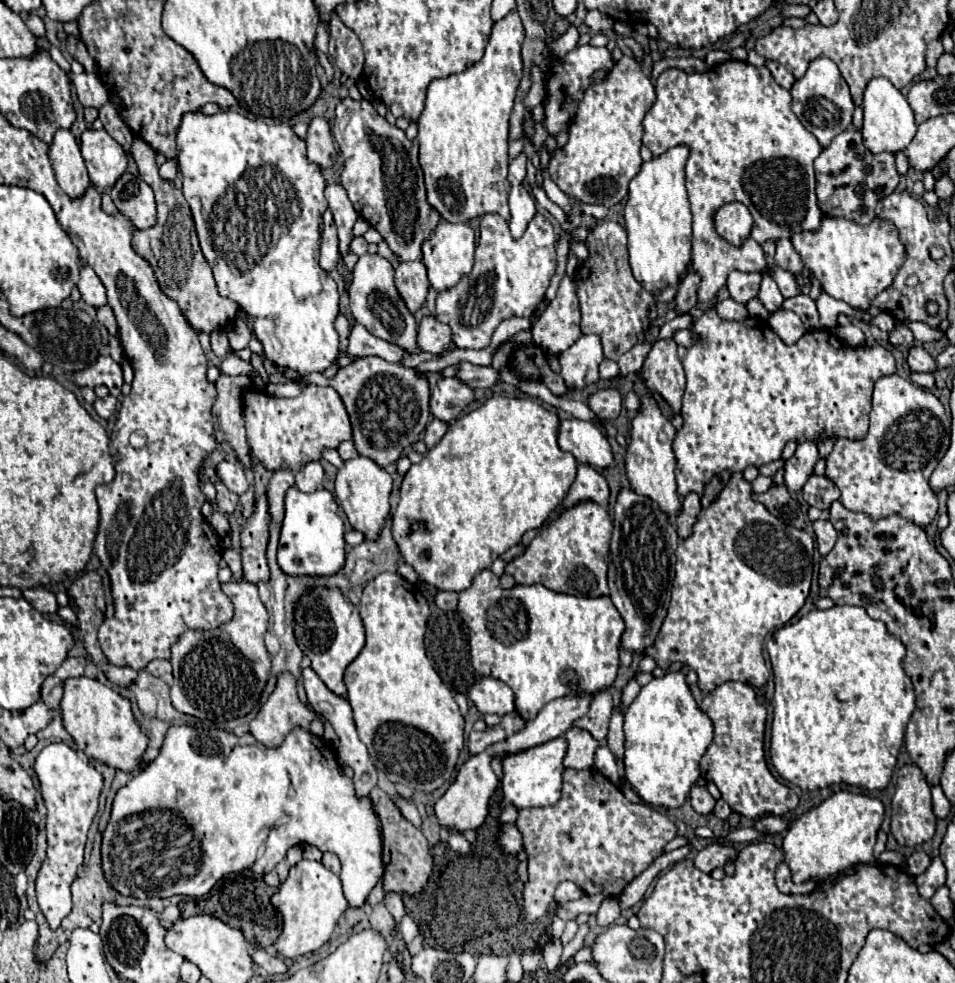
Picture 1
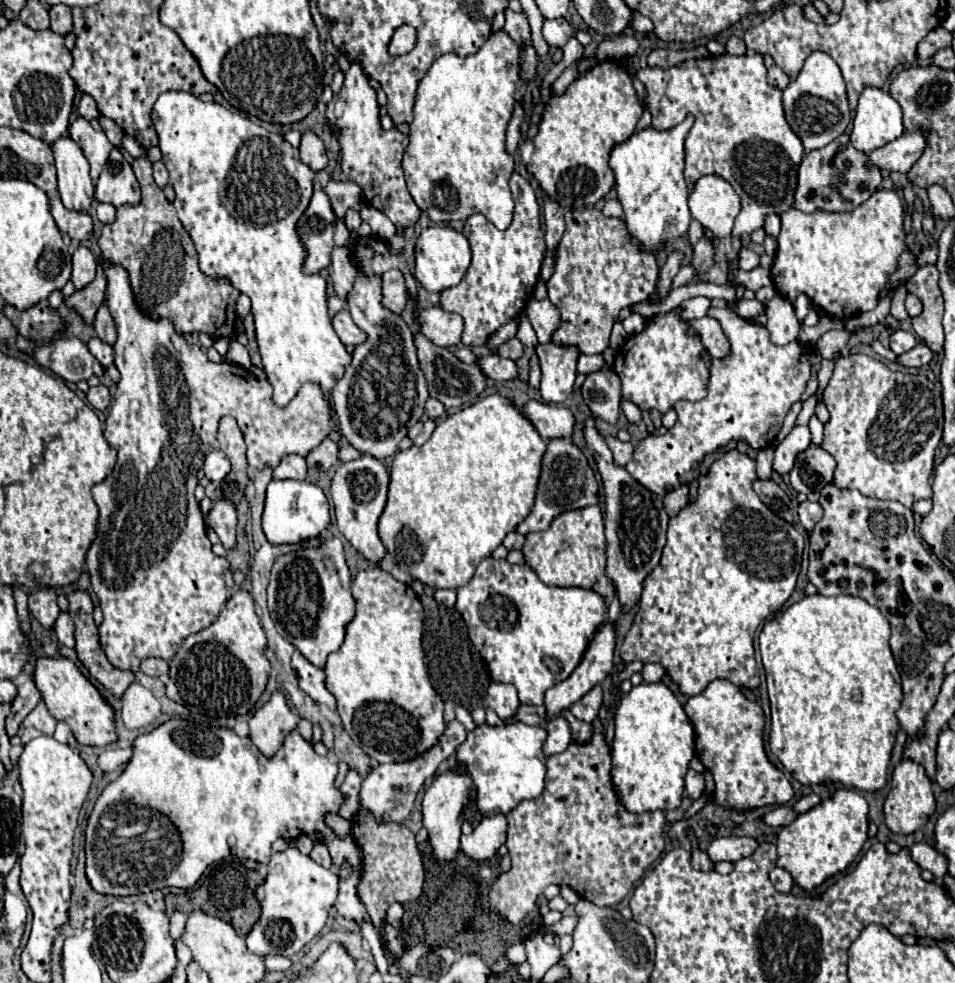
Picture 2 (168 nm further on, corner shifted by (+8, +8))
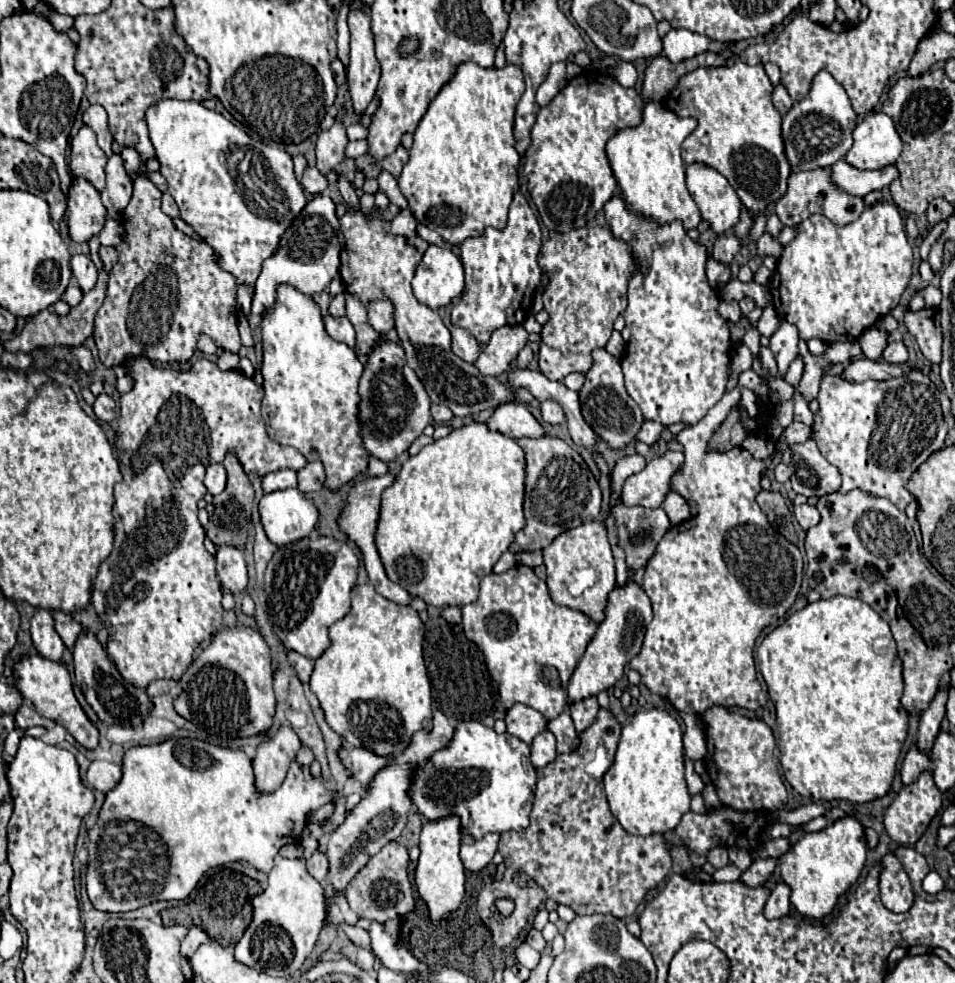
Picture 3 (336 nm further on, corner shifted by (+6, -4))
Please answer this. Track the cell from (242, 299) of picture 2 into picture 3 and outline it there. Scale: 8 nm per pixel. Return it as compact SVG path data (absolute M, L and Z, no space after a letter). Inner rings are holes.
M316 196L300 212L298 220L294 220L294 224L282 234L278 252L262 264L262 272L256 280L251 313L262 314L270 304L274 304L278 284L290 284L300 292L312 296L316 292L326 290L332 278L338 276L342 246L338 242L340 224L334 214L334 208L336 204L328 196Z

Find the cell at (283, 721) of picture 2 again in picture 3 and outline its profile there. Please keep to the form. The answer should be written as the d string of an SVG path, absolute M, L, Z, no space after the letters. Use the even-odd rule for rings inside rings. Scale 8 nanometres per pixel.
M280 726L278 732L258 744L254 758L256 788L262 792L276 790L286 778L290 762L296 758L300 748L300 738L290 726Z

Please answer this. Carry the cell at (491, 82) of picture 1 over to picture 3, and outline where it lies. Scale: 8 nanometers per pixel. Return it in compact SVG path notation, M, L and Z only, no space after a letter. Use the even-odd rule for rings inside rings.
M462 62L456 66L450 82L442 86L430 102L424 118L414 132L410 160L400 174L400 190L406 196L412 214L430 230L438 232L444 242L458 246L470 236L478 236L492 226L504 230L508 222L508 208L518 190L520 154L514 150L514 108L524 92L522 70L516 64L504 68L482 68L478 64Z

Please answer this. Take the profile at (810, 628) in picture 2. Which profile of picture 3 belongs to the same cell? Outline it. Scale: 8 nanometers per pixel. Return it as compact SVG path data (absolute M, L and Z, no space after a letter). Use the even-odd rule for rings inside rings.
M834 596L830 600L818 600L814 604L804 606L802 610L794 612L784 624L774 628L758 646L758 668L766 680L768 686L769 699L776 707L776 726L773 734L777 738L778 748L780 748L780 764L786 780L792 784L792 788L806 798L812 798L814 802L818 800L850 800L850 802L872 802L876 798L882 798L888 794L896 770L896 762L902 750L902 744L906 740L908 732L908 714L900 704L902 698L902 662L898 660L896 654L896 642L890 634L890 626L862 600L856 598L846 598L846 596Z

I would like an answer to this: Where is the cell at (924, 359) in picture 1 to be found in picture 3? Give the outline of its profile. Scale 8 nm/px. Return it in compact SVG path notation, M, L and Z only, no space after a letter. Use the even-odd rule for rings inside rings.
M890 342L884 352L882 352L882 358L886 362L892 362L892 364L902 364L908 360L908 350L902 342Z

